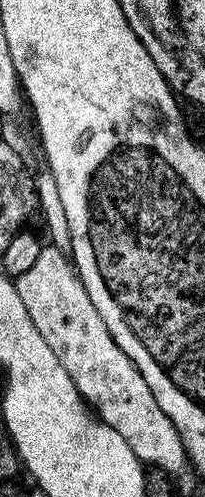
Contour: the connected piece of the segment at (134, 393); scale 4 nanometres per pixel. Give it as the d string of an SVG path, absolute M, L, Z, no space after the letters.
M43 247L36 263L32 263L26 273L16 278L16 284L20 299L24 299L24 307L28 307L28 315L32 315L32 323L36 323L40 335L44 335L44 343L52 347L64 371L68 371L87 406L96 411L105 425L112 427L124 438L124 443L132 447L139 461L171 475L183 472L187 468L188 458L180 431L176 431L172 419L168 419L168 415L164 415L160 409L160 403L156 403L156 395L152 395L148 383L144 383L144 375L140 375L132 359L128 359L128 355L120 351L116 339L112 339L104 319L100 319L100 311L92 307L92 299L88 299L88 291L79 279L78 270L74 268L71 258L59 249Z

